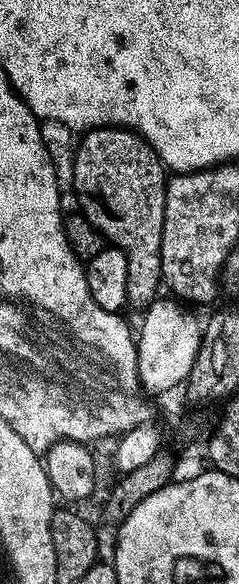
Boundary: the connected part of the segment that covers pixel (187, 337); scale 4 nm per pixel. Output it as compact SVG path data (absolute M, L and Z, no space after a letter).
M158 298L144 311L140 330L137 330L137 369L144 393L161 394L173 389L178 383L184 383L192 370L196 354L201 342L202 327L191 315L185 314L174 299Z

